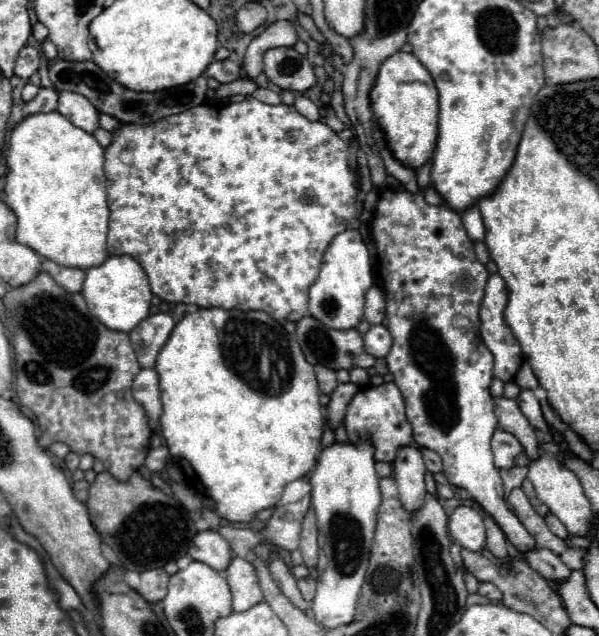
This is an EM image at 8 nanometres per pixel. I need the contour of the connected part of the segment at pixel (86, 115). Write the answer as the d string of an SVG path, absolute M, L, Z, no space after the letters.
M59 92L57 112L89 134L93 134L99 128L97 108L85 96L79 96L77 92Z

